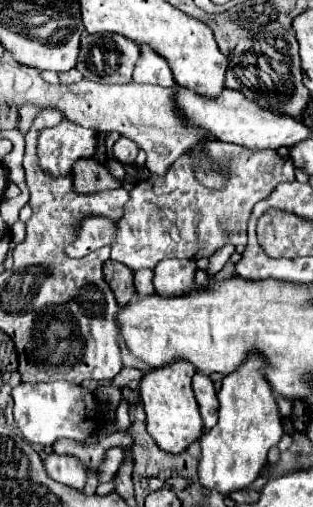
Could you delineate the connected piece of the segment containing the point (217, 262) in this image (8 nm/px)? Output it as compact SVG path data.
M225 246L225 248L221 248L219 252L215 252L215 254L209 258L209 270L207 270L207 274L209 274L209 276L215 276L215 274L229 262L229 258L231 258L233 252L235 252L233 246Z

